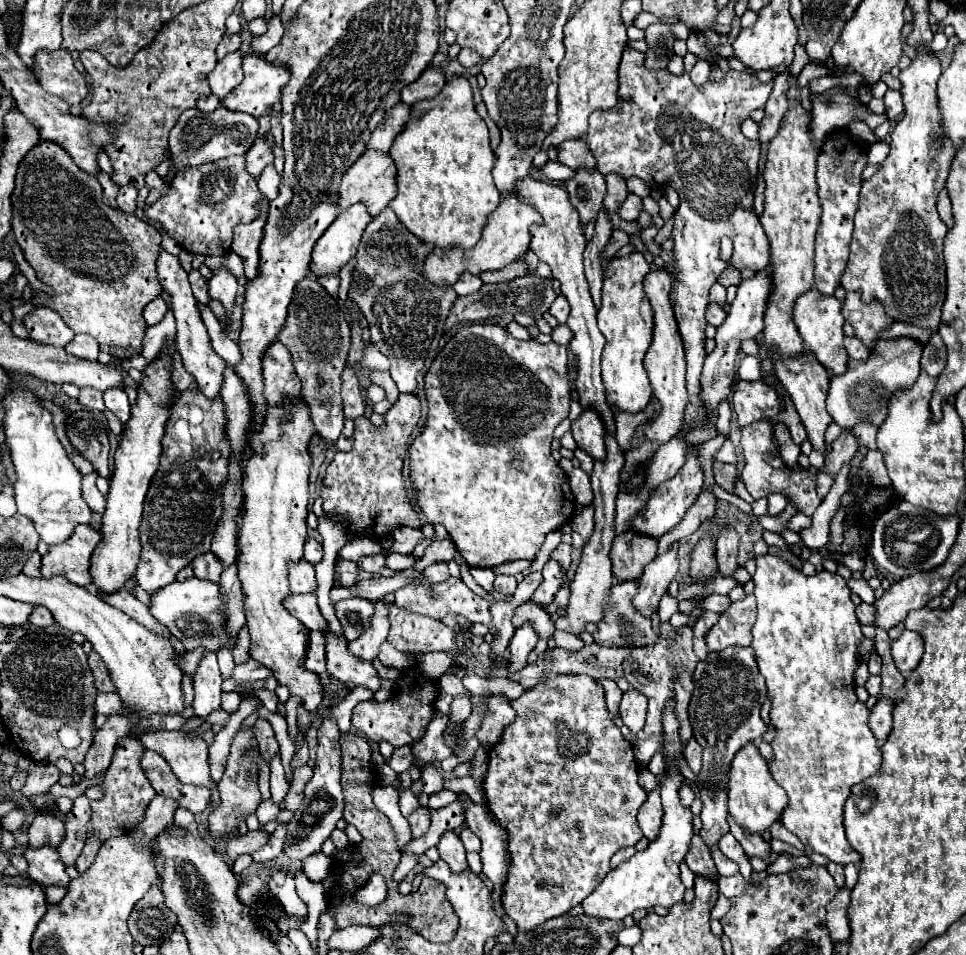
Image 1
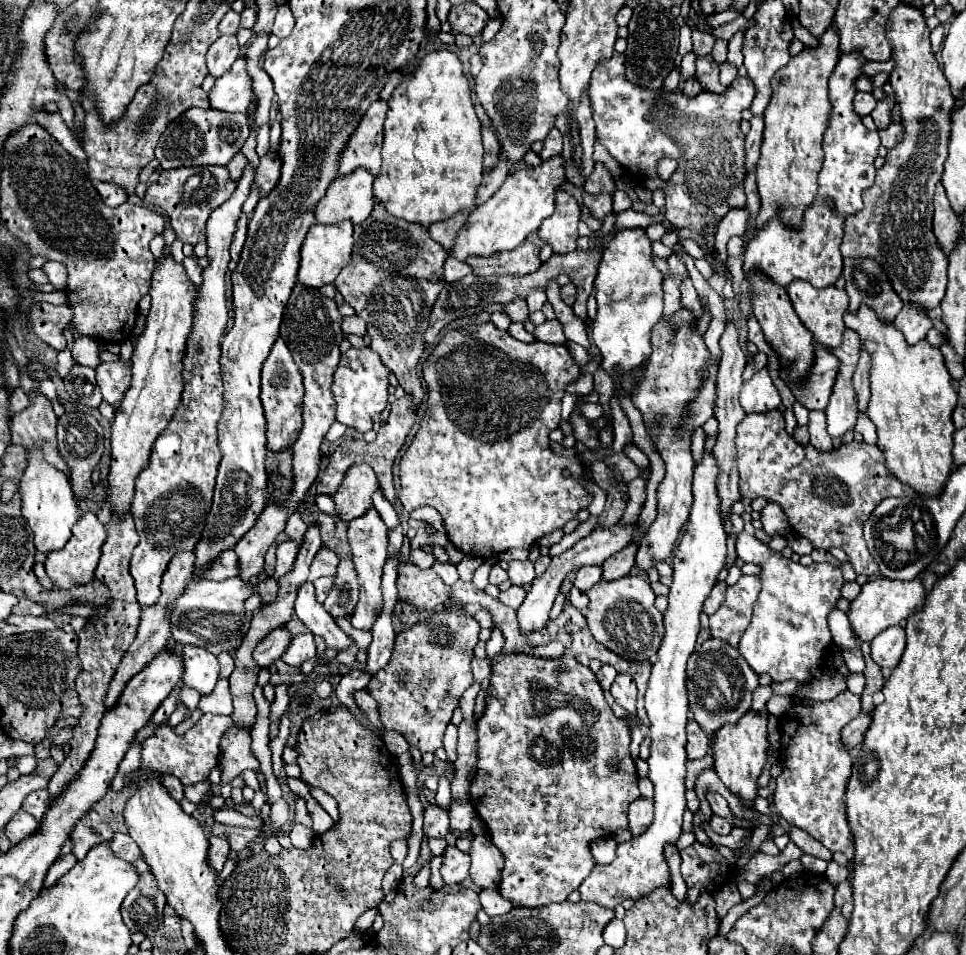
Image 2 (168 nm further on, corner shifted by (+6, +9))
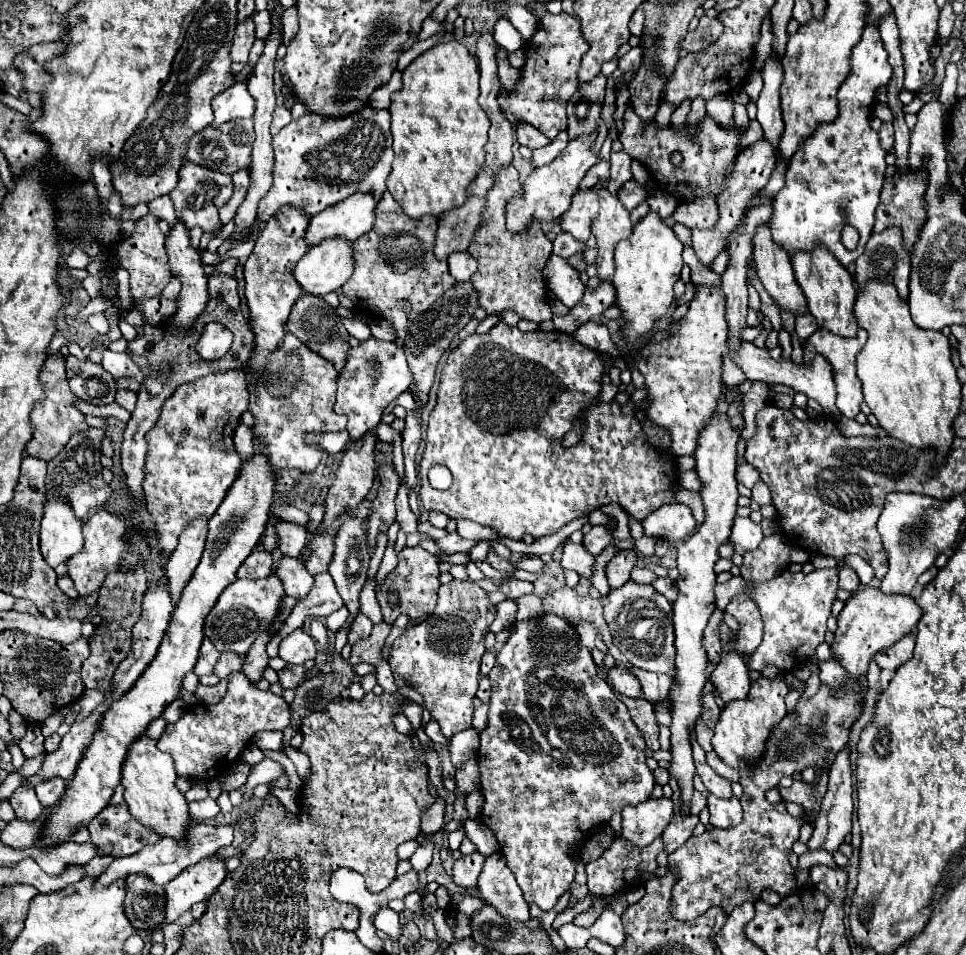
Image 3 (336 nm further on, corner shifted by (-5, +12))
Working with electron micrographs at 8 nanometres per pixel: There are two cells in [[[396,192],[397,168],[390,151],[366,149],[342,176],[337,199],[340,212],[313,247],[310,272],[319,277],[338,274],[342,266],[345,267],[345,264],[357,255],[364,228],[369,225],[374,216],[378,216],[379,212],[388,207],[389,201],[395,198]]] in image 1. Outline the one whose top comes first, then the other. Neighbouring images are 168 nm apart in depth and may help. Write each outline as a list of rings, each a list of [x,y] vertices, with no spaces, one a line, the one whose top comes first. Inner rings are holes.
[[[366,149],[343,174],[341,185],[339,185],[337,207],[339,211],[342,211],[350,208],[351,205],[362,203],[367,208],[368,213],[371,213],[371,216],[378,216],[379,212],[388,207],[389,201],[395,198],[396,192],[397,168],[390,151],[382,152]]]
[[[362,203],[340,211],[313,247],[310,272],[319,277],[338,274],[357,255],[364,228],[373,217]]]

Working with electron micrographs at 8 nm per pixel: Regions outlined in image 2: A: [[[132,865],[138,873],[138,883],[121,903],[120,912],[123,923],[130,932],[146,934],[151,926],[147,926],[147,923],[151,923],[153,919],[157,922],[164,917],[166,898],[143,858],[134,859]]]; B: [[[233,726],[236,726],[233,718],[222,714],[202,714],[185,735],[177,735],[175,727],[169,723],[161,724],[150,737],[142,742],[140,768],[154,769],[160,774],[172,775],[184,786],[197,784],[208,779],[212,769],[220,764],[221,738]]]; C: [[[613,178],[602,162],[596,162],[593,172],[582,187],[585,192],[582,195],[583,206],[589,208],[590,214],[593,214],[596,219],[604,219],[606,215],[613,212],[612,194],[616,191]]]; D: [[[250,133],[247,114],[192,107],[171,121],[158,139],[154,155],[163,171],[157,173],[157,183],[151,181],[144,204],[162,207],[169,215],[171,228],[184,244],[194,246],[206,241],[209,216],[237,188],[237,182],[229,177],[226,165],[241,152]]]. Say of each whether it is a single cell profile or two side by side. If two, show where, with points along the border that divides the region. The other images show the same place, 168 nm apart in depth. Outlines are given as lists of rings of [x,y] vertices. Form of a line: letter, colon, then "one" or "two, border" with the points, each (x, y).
A: one
B: one
C: two, border (585, 193), (596, 195), (602, 190), (612, 193)
D: two, border (225, 167), (214, 164), (201, 166), (185, 165), (163, 170)

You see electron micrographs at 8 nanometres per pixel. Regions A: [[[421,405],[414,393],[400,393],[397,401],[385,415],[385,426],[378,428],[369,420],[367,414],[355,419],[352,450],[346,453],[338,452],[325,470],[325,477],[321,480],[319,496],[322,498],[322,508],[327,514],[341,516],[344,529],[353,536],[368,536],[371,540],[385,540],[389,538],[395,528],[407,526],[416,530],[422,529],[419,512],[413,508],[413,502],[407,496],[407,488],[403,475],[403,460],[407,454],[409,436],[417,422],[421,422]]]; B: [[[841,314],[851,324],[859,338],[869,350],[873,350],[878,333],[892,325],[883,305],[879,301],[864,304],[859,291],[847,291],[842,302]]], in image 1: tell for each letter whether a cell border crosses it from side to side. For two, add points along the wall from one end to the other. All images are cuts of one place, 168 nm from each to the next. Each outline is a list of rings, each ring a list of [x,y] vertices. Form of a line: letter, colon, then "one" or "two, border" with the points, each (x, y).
A: one
B: one

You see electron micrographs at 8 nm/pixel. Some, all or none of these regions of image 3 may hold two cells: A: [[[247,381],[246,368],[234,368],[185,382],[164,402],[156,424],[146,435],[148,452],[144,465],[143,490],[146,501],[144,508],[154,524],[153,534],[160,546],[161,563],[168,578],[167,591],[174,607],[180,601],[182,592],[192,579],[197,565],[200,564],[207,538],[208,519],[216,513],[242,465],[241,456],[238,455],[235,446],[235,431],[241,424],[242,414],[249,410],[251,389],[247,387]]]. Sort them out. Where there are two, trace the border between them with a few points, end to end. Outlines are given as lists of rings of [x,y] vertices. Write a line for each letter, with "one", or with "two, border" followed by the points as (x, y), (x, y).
A: two, border (207, 519), (205, 517), (196, 518), (181, 532), (178, 536), (177, 544), (164, 566)

